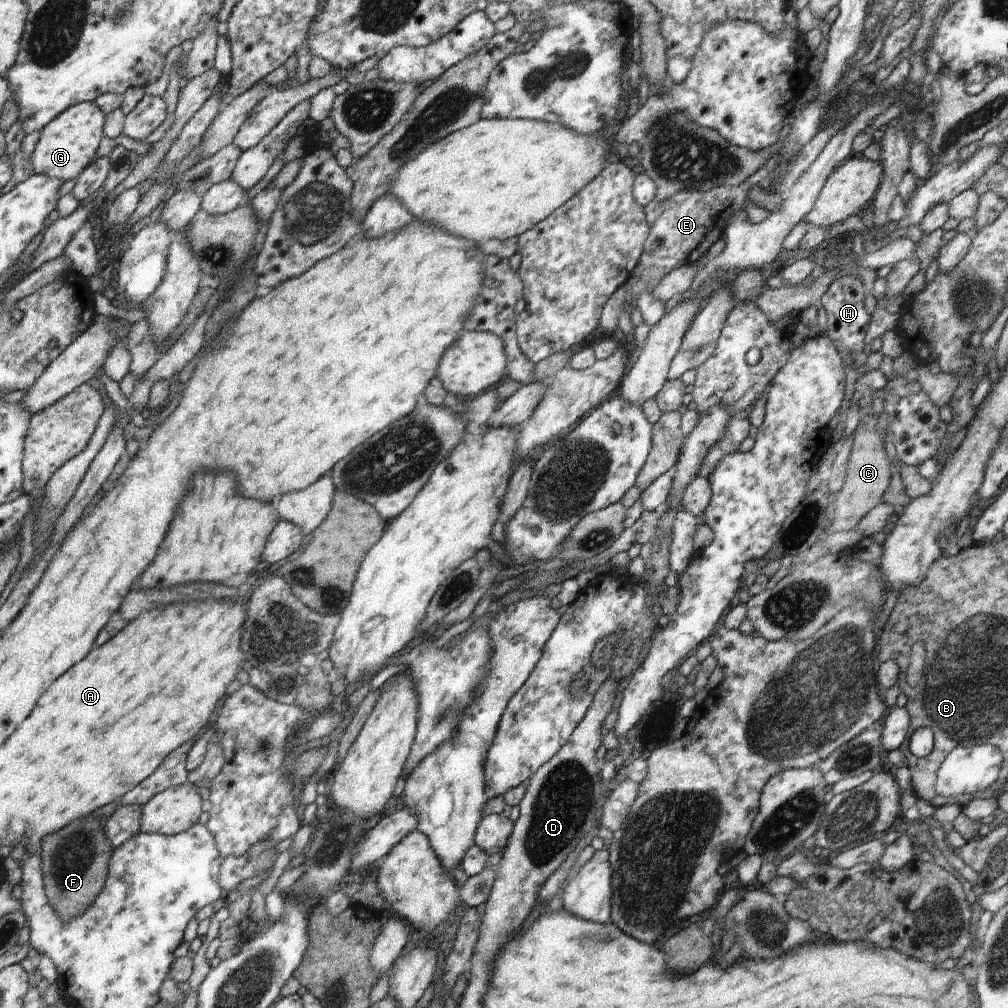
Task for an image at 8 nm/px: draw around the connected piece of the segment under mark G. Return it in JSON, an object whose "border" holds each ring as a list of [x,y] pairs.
{"border":[[[81,102],[67,108],[40,132],[31,156],[34,175],[44,175],[56,180],[76,178],[96,157],[96,151],[103,139],[105,114],[94,102]]]}

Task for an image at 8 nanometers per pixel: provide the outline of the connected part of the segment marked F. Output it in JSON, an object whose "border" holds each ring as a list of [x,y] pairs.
{"border":[[[96,810],[80,816],[40,842],[45,895],[62,921],[72,920],[74,916],[86,912],[86,908],[102,892],[108,878],[107,870],[113,848],[106,840],[106,820],[99,813]]]}

